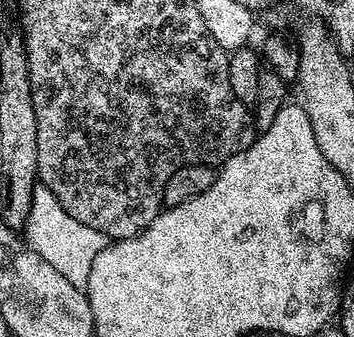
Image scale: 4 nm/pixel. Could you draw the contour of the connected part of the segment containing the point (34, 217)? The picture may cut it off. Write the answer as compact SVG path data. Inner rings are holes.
M41 184L34 187L32 196L32 212L28 212L28 220L24 227L24 238L29 246L48 260L72 284L85 287L88 272L92 272L92 262L96 256L108 245L108 239L96 228L88 228L88 224L80 224L67 210L52 196L47 186Z

